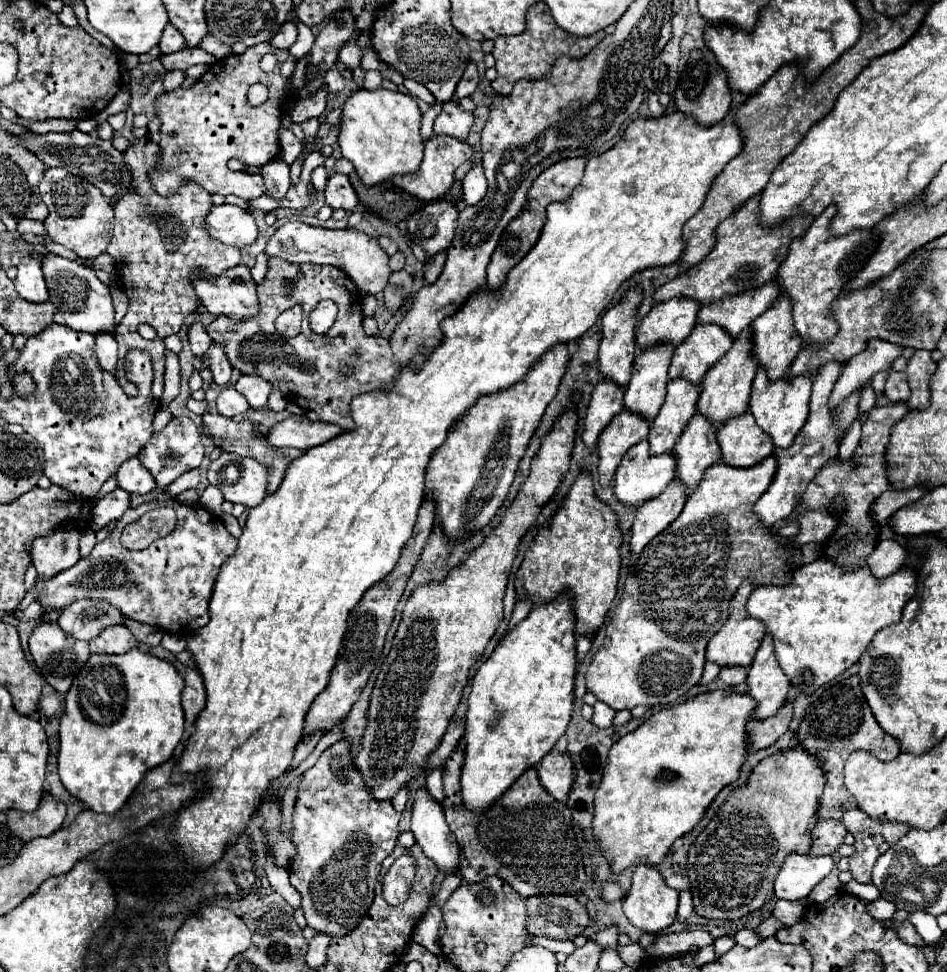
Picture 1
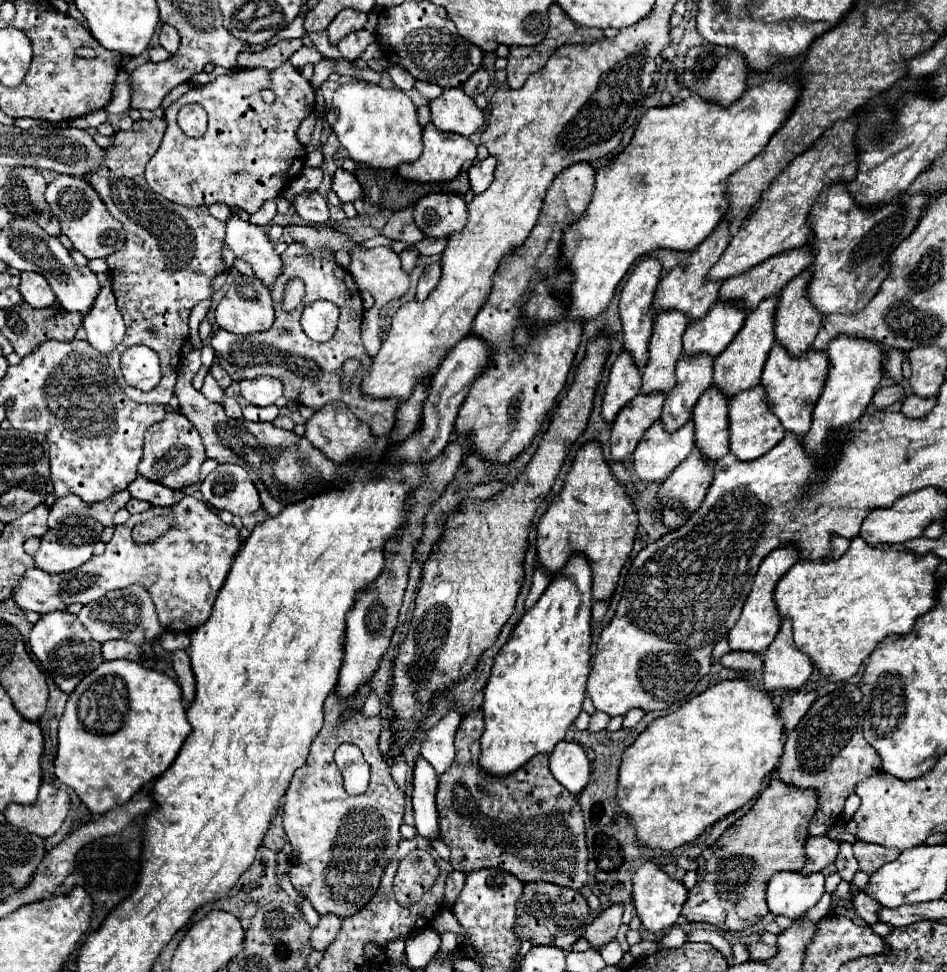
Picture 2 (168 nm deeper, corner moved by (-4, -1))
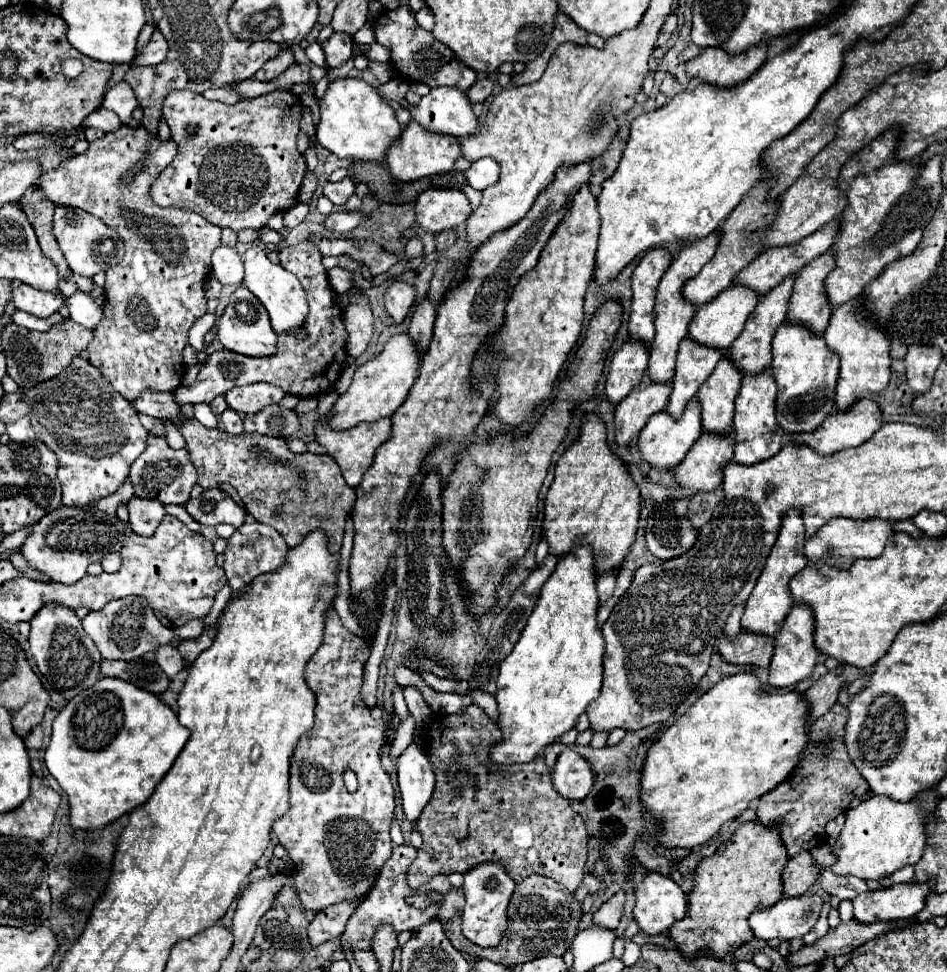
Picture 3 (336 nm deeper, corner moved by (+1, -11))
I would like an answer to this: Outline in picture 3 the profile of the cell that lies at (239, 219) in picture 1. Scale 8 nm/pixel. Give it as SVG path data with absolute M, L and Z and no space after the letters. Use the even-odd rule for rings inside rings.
M237 243L235 245L243 265L245 265L245 281L243 285L265 305L269 317L271 317L271 327L275 333L281 333L281 331L291 331L295 333L297 337L303 339L303 333L301 333L301 325L303 325L303 319L307 315L307 299L305 299L305 291L299 283L299 279L289 273L287 269L283 269L281 265L273 265L269 259L267 259L267 251L261 249L257 243Z

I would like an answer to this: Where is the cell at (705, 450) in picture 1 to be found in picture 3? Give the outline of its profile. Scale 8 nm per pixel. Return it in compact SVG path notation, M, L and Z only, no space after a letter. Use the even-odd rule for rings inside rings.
M721 359L709 379L699 387L697 401L701 405L701 423L705 433L727 435L731 431L731 413L735 411L733 401L735 393L739 393L741 379L743 377Z

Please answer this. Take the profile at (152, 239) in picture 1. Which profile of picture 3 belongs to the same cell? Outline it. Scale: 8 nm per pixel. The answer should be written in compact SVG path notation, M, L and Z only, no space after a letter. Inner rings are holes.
M121 125L117 131L105 133L103 139L91 143L87 153L63 161L57 169L47 171L39 181L39 187L45 191L45 197L49 201L53 201L55 205L79 207L99 217L105 225L115 229L125 243L125 255L121 263L105 271L105 315L99 323L99 329L95 329L93 341L87 347L89 363L93 363L107 377L113 389L125 399L135 399L145 389L173 391L179 387L183 375L181 353L187 345L187 331L191 329L195 319L207 313L203 283L211 273L211 255L221 245L221 227L215 227L197 213L181 209L161 209L151 201L151 181L173 161L175 155L177 143L173 139L161 141L145 127L135 129ZM141 161L147 163L143 169L137 169L135 165ZM129 173L135 173L135 177L125 179Z

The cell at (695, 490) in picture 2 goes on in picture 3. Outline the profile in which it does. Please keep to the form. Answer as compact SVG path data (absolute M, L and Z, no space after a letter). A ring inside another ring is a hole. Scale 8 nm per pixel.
M699 437L687 457L673 469L673 479L681 489L693 493L717 491L721 487L723 465L731 461L729 437Z

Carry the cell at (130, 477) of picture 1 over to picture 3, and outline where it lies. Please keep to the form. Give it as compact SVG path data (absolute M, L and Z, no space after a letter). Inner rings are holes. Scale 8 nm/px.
M131 497L127 503L129 509L129 525L139 535L151 535L159 521L165 517L165 505L151 499L139 499Z

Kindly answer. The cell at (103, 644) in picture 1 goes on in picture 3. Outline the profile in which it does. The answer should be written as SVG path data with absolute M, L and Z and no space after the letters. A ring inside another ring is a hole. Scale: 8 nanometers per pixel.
M151 655L135 661L101 661L101 675L125 679L137 687L143 687L151 693L163 693L169 687L167 675L157 667Z

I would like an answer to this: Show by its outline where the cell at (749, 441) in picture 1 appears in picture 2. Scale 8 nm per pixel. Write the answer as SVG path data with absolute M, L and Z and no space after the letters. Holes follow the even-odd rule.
M756 385L752 391L742 391L736 395L736 399L730 399L730 451L742 459L752 461L768 453L778 441L784 437L782 423L772 415L772 409L768 407L764 387Z

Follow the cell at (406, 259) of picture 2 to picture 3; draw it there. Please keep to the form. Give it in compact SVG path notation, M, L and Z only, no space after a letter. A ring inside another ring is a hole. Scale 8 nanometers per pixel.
M417 237L409 239L409 243L405 245L405 257L415 259L415 257L421 257L421 255L423 255L423 243Z

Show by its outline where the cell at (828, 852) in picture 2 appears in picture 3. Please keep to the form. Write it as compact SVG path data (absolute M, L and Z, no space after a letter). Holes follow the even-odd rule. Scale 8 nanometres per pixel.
M809 851L797 853L789 859L783 869L783 893L789 897L799 897L811 891L813 883L821 877L821 869L813 863Z

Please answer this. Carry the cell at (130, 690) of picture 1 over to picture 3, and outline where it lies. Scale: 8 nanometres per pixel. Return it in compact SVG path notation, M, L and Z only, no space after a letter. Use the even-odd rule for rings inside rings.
M101 677L55 717L45 765L69 797L75 829L105 827L149 799L189 739L177 715L155 693L117 677Z

